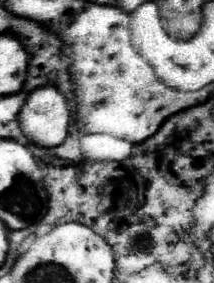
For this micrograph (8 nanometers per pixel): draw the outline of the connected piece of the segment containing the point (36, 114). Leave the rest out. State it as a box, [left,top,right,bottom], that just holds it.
[19,88,69,148]

